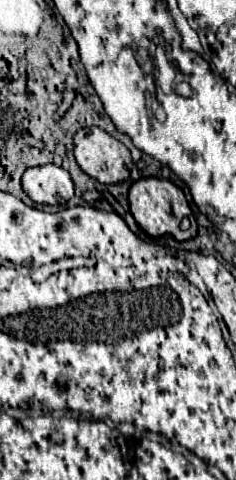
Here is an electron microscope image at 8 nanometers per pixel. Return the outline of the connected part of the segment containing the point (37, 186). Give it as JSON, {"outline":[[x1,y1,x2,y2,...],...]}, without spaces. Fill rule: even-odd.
{"outline":[[57,165,31,167,21,177,27,197,41,205,65,205,73,197,71,175]]}

